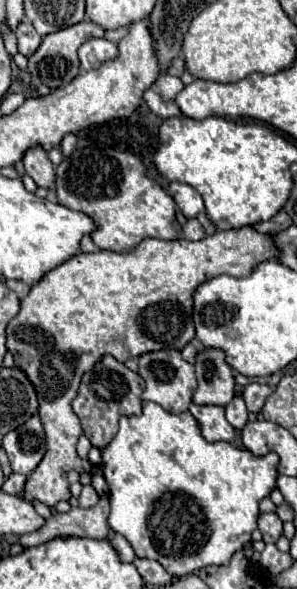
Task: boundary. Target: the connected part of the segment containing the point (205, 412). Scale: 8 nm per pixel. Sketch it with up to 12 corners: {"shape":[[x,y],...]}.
{"shape":[[196,406],[190,412],[208,442],[232,442],[222,406]]}

